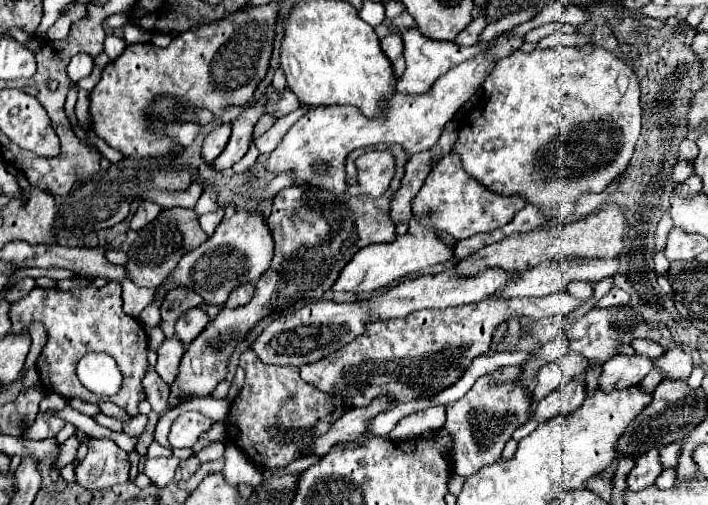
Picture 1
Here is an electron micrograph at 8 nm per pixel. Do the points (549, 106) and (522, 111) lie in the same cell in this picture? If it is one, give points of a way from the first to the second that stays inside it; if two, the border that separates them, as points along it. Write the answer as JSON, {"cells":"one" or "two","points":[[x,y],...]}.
{"cells":"one","points":[[535,108]]}

